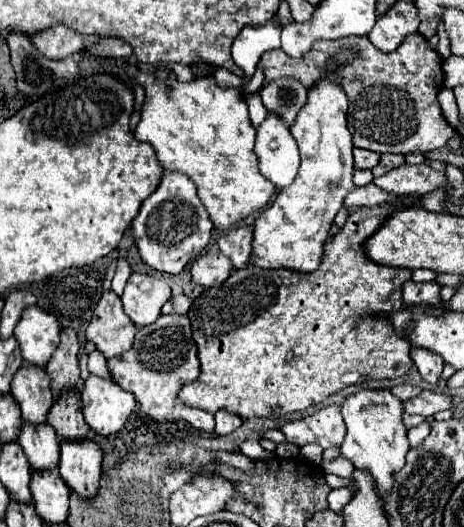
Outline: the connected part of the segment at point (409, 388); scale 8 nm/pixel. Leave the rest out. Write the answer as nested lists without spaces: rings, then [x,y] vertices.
[[[396,385],[396,387],[392,387],[390,389],[400,401],[408,401],[408,399],[412,399],[412,397],[416,397],[416,395],[420,395],[420,387],[414,387],[414,385]]]

